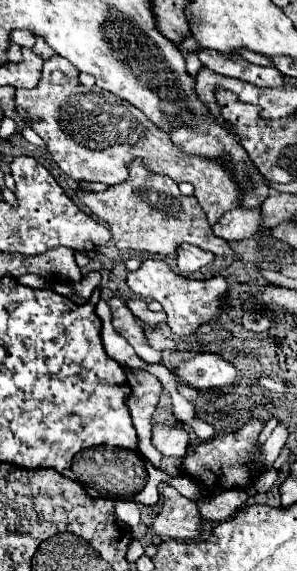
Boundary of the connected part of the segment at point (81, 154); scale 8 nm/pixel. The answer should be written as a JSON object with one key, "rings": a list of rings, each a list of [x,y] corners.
{"rings":[[[54,54],[44,62],[42,78],[36,88],[16,90],[16,104],[30,114],[34,132],[42,136],[60,170],[74,180],[114,186],[128,180],[128,164],[140,158],[154,174],[166,174],[174,182],[190,182],[210,226],[216,224],[224,212],[240,204],[240,180],[230,172],[222,158],[216,160],[182,152],[182,148],[172,144],[170,134],[150,122],[144,112],[132,110],[126,100],[120,100],[120,104],[112,102],[110,94],[100,92],[100,88],[82,86],[78,74],[80,72],[66,58]]]}

